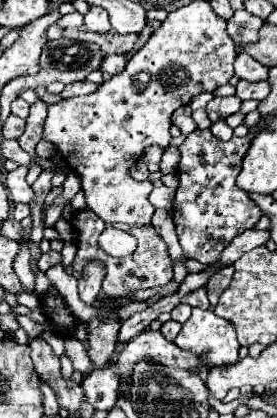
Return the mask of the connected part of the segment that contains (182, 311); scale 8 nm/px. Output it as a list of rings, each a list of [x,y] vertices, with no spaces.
[[[179,303],[170,313],[174,321],[183,324],[190,318],[191,312],[192,308],[189,305]]]

